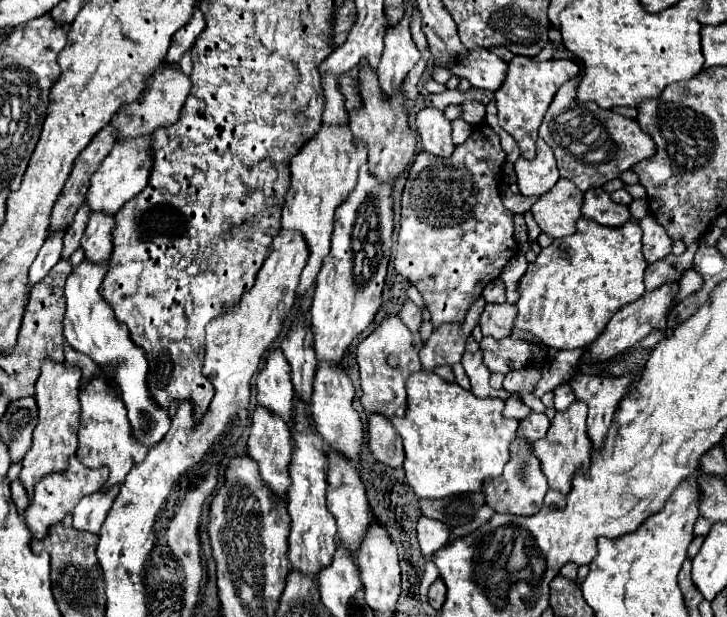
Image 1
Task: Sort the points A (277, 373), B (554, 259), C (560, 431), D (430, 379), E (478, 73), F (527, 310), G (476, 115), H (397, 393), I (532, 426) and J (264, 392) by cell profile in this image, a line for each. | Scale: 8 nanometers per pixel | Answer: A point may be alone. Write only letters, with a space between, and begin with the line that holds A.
A J
B F
C
D
E
G
H
I

